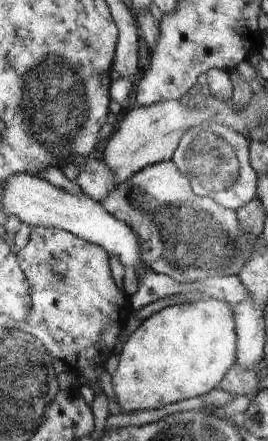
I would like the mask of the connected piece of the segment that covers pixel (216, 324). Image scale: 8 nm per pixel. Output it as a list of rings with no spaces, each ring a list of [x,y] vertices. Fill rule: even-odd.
[[[205,297],[194,303],[167,306],[142,320],[126,337],[123,350],[112,364],[112,383],[122,413],[138,409],[160,409],[218,388],[228,369],[235,364],[237,335],[233,306],[227,301]]]

